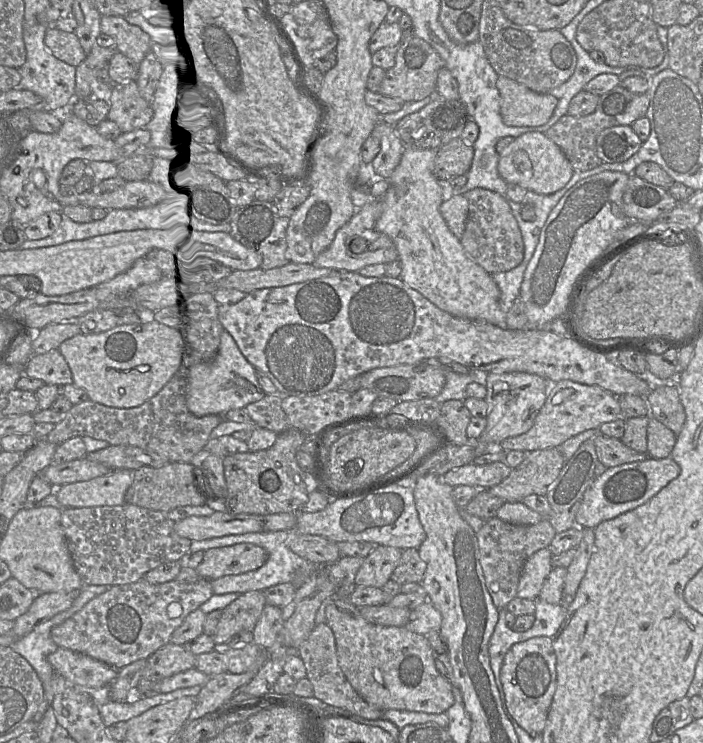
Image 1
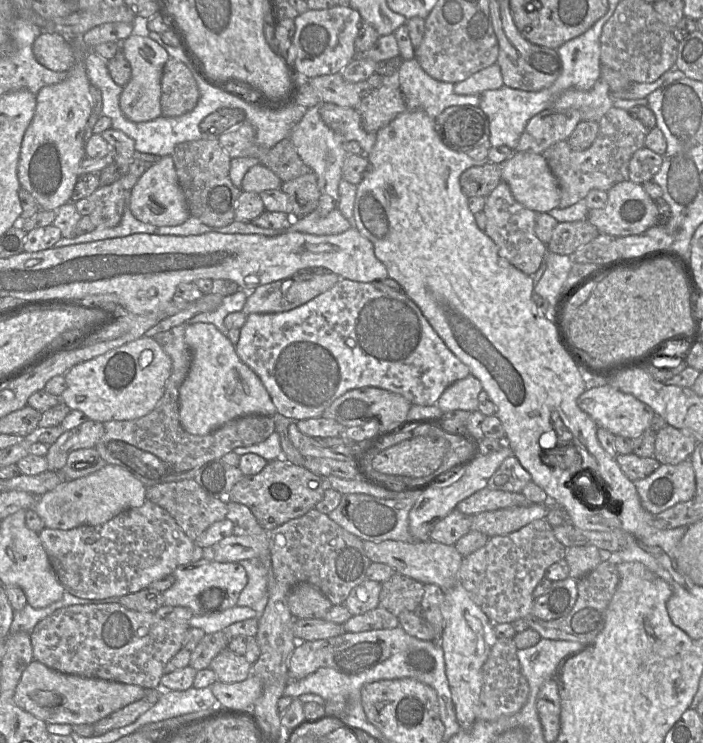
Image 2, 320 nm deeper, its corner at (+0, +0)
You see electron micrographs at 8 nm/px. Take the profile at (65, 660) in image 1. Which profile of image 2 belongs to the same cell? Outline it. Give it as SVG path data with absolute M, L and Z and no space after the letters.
M33 661L23 671L15 689L15 703L46 724L94 724L109 714L144 697L146 689L100 678L65 674Z

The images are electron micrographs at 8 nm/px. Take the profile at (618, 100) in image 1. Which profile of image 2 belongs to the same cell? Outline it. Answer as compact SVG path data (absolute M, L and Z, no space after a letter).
M614 106L602 116L598 126L596 139L585 150L574 150L566 140L562 140L542 153L560 187L559 208L569 207L584 199L590 190L607 192L615 184L629 180L629 162L633 154L644 147L649 131L633 119L628 111Z

